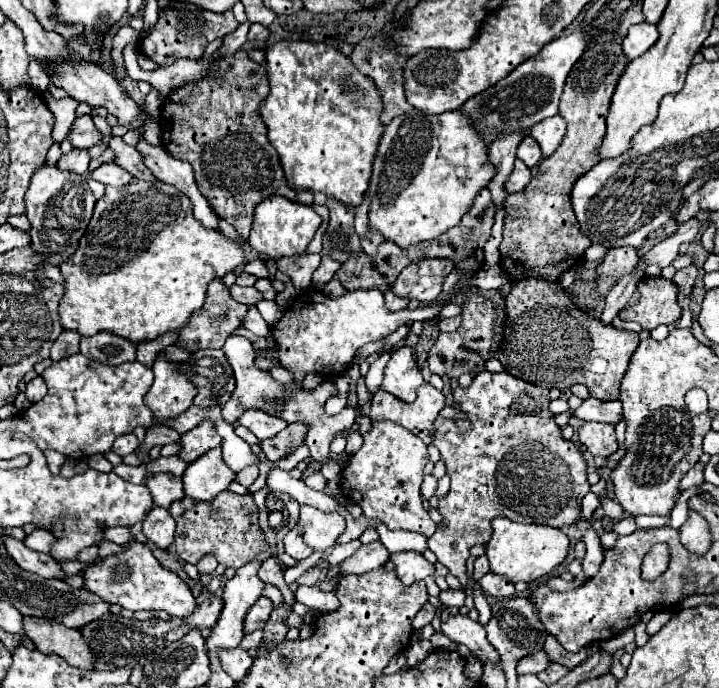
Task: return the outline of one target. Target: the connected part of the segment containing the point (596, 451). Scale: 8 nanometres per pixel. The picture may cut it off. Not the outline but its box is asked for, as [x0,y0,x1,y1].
[578,422,618,456]

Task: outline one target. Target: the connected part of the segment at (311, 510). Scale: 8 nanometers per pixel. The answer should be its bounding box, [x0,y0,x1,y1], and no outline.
[296,504,346,552]

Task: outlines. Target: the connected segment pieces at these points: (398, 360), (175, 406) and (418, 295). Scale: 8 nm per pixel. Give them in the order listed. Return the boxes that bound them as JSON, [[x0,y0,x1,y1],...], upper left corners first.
[[382,344,422,402],[144,356,196,424],[392,260,454,302]]

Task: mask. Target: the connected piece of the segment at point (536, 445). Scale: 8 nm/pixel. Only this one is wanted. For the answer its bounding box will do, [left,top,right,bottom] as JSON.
[428,372,590,586]

